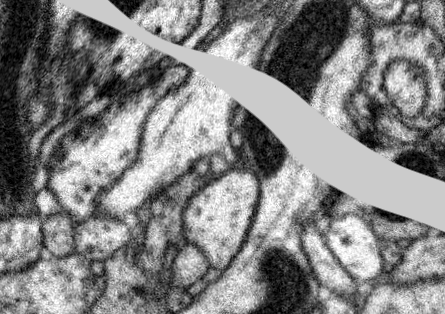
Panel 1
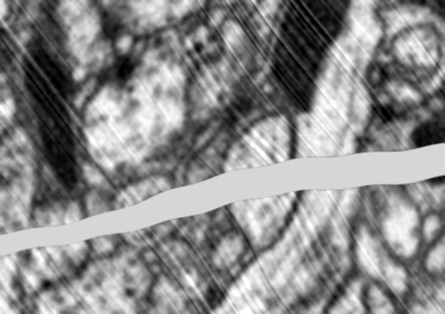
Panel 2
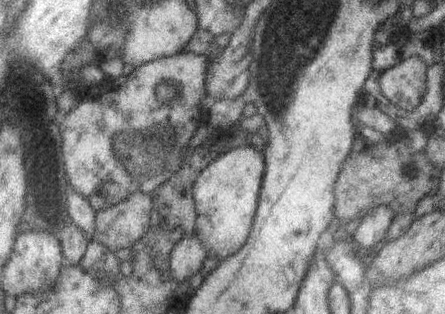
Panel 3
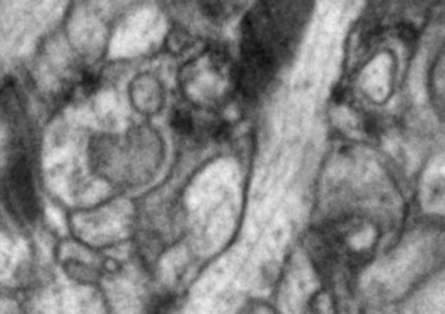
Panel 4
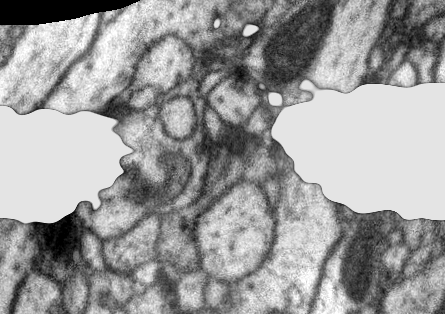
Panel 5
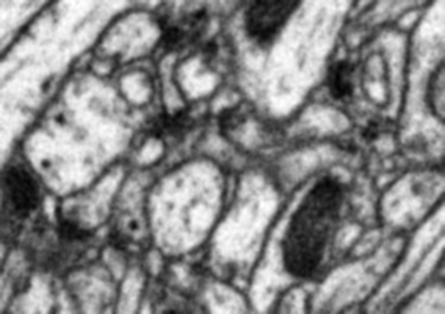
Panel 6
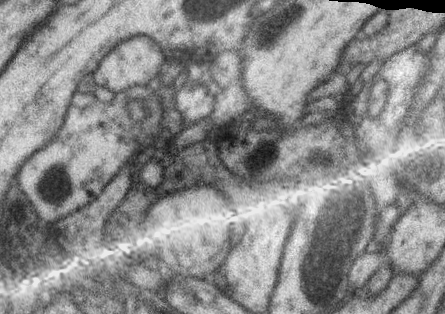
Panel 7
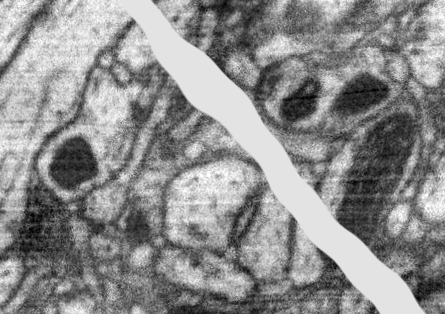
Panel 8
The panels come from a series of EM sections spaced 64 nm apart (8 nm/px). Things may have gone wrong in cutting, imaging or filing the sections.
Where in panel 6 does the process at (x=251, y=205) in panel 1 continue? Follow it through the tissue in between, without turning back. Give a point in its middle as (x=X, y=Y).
(x=183, y=208)

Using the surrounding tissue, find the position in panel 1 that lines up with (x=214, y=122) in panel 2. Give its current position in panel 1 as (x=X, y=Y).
(x=175, y=167)

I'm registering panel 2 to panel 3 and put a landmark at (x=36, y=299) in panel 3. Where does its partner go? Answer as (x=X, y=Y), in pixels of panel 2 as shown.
(x=58, y=302)

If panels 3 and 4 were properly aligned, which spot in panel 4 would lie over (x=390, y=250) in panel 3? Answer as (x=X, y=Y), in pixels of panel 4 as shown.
(x=382, y=258)

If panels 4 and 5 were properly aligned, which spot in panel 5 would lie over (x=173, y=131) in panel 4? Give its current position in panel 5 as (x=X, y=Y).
(x=203, y=154)

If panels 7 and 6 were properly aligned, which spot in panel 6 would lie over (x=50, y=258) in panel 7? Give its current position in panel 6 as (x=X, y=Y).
(x=51, y=232)

